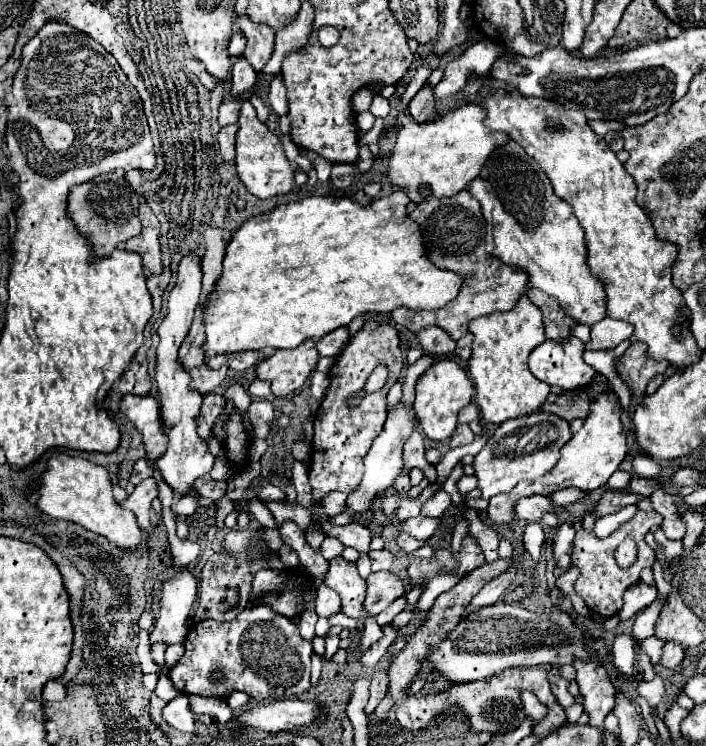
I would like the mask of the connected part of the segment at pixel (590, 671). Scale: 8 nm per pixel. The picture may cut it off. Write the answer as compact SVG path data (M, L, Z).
M590 655L588 661L574 659L572 665L578 671L576 681L580 685L580 695L584 697L584 709L590 715L588 723L604 729L602 721L614 707L614 685L610 675L596 655Z

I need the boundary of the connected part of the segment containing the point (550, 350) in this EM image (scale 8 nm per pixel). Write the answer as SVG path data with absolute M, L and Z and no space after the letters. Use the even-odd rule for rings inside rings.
M578 337L546 339L528 357L534 377L564 391L588 385L596 371L582 359L584 343Z

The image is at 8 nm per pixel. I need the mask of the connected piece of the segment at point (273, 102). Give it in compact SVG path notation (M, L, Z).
M275 76L270 83L270 92L268 95L270 108L278 115L282 116L288 112L288 101L286 96L286 87L282 76Z

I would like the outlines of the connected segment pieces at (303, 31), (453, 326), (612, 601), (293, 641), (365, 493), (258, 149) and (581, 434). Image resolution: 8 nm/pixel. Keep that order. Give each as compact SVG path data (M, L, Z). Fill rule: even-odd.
M304 1L302 7L298 9L296 17L282 29L276 31L276 49L274 55L270 57L270 61L264 67L264 73L268 75L278 75L280 73L280 65L286 57L286 53L298 45L302 45L312 29L312 19L314 19L314 7Z
M466 189L450 199L438 199L434 195L428 195L424 203L418 203L416 209L408 217L418 223L418 229L424 235L422 243L426 247L430 261L436 267L462 275L464 281L462 281L458 297L450 301L446 307L438 309L436 313L434 311L410 311L408 307L394 309L392 317L396 323L404 325L412 333L422 331L428 325L436 325L436 327L442 327L454 341L458 341L460 337L468 333L470 319L476 319L494 311L510 311L514 307L516 299L524 293L524 287L528 285L528 277L524 271L514 269L502 263L498 257L486 253L486 239L484 239L486 223L480 211L480 203Z
M638 511L630 521L626 521L620 529L616 529L610 537L606 539L600 539L594 535L594 531L584 531L580 529L576 533L574 541L574 551L572 552L572 564L580 570L580 576L574 584L575 592L584 599L584 603L598 615L602 617L610 617L610 615L616 615L622 605L624 605L624 591L634 585L634 583L640 583L640 573L642 569L646 567L652 567L654 565L654 551L652 547L644 541L644 535L656 525L656 521L660 521L660 517L656 515L656 511ZM622 539L634 539L636 541L636 547L638 547L638 555L636 555L636 561L634 565L622 569L618 567L616 559L614 559L614 553L616 553L616 547L622 543Z
M254 605L252 609L242 611L236 619L232 621L214 621L206 619L200 623L194 623L188 631L186 637L186 653L182 659L172 667L170 671L170 681L174 683L176 689L182 693L194 693L194 695L204 695L204 697L222 697L226 699L230 691L238 689L248 693L256 701L272 701L272 699L288 699L294 695L304 693L310 687L310 653L312 653L312 643L300 637L298 625L286 619L284 615L278 615L270 605ZM222 671L222 683L212 681L212 673Z
M396 405L394 411L388 413L388 419L384 423L384 431L374 439L370 451L364 457L364 477L362 477L362 483L358 485L358 489L348 493L346 509L330 519L334 525L348 525L348 523L370 525L370 519L366 519L364 515L372 507L372 501L380 493L388 491L394 485L396 477L400 475L400 471L402 471L402 445L404 445L404 441L410 437L412 429L414 429L414 419L416 419L414 411L412 409L404 409L402 405Z
M242 99L240 117L238 117L236 159L234 161L236 161L238 177L242 179L246 189L260 199L268 199L268 197L274 197L274 195L286 195L292 189L294 167L286 159L280 139L274 137L274 133L270 133L268 127L262 121L258 121L256 109L246 99Z
M602 393L596 403L590 407L590 415L584 421L584 427L562 447L562 457L556 463L556 467L552 471L548 471L546 475L538 477L536 481L522 481L518 483L510 495L496 495L494 499L490 499L488 503L488 515L490 519L500 525L512 519L512 505L514 501L518 501L520 497L528 497L528 495L548 495L552 491L558 489L568 489L568 487L576 487L576 489L598 489L602 485L606 485L608 477L618 469L618 465L622 463L624 455L626 455L626 437L624 437L624 429L620 423L620 405L618 405L618 397L616 393Z

